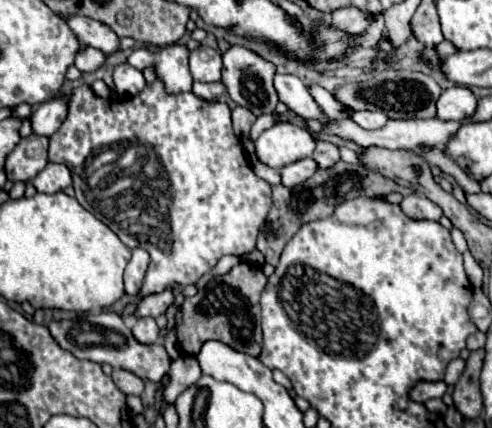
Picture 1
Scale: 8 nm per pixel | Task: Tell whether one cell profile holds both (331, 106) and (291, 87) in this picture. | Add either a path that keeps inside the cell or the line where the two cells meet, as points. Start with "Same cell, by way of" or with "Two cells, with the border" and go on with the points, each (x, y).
Two cells, with the border (309, 88), (310, 94), (312, 94), (318, 106), (322, 108), (329, 119)

